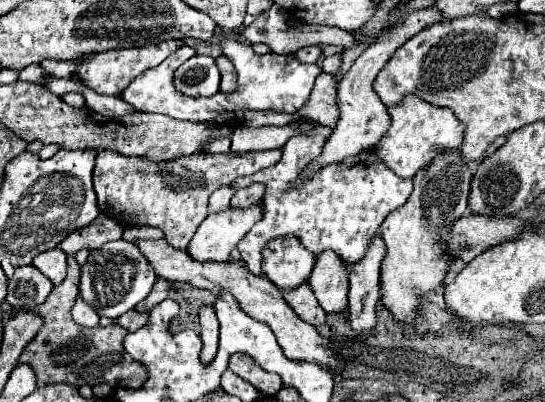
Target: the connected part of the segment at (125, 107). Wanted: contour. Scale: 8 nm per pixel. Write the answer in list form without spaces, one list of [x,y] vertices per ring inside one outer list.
[[[87,88],[83,90],[83,96],[87,100],[87,108],[89,110],[101,112],[103,116],[109,116],[109,118],[123,118],[123,116],[129,116],[129,114],[139,112],[137,108],[133,108],[131,104],[123,102],[117,96],[99,96],[97,92],[87,90]]]

